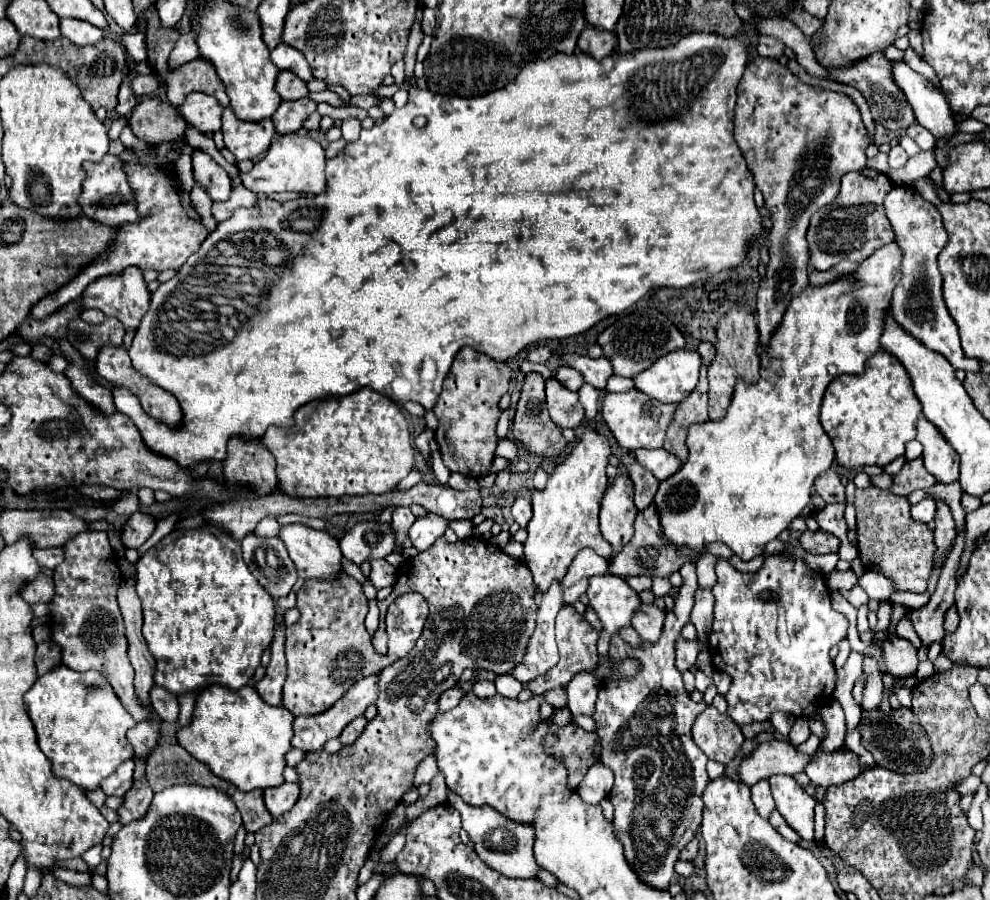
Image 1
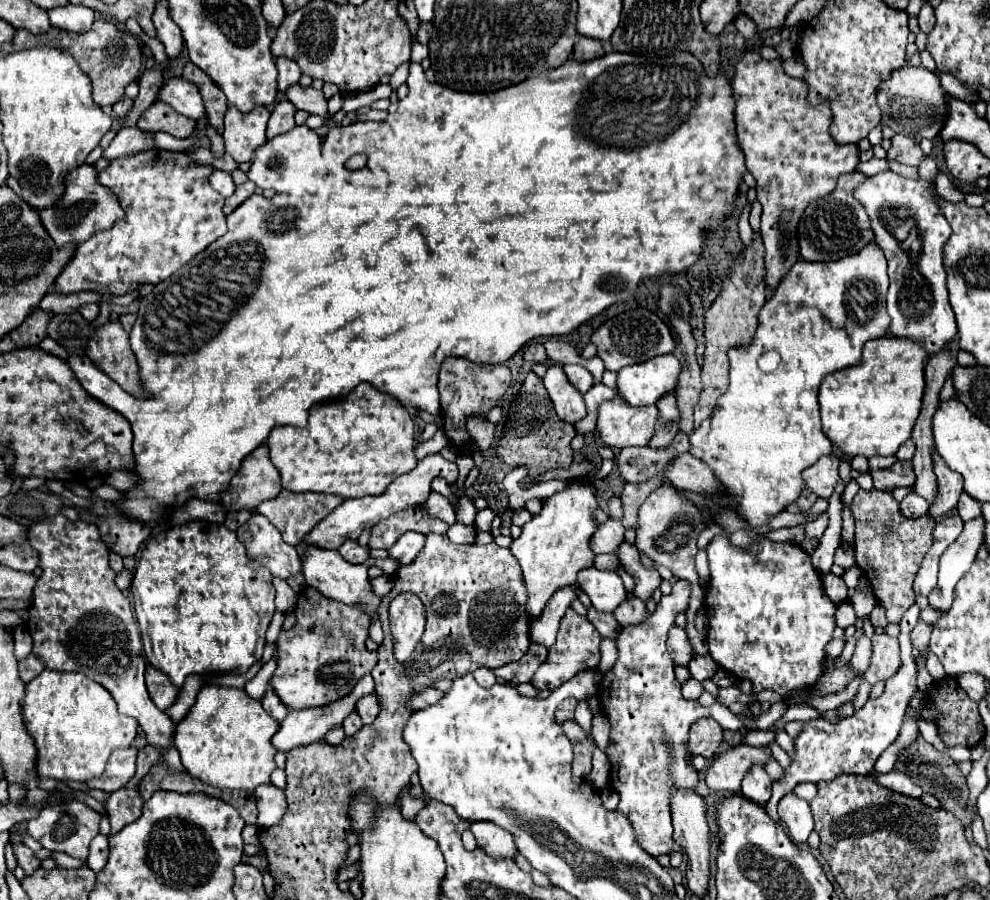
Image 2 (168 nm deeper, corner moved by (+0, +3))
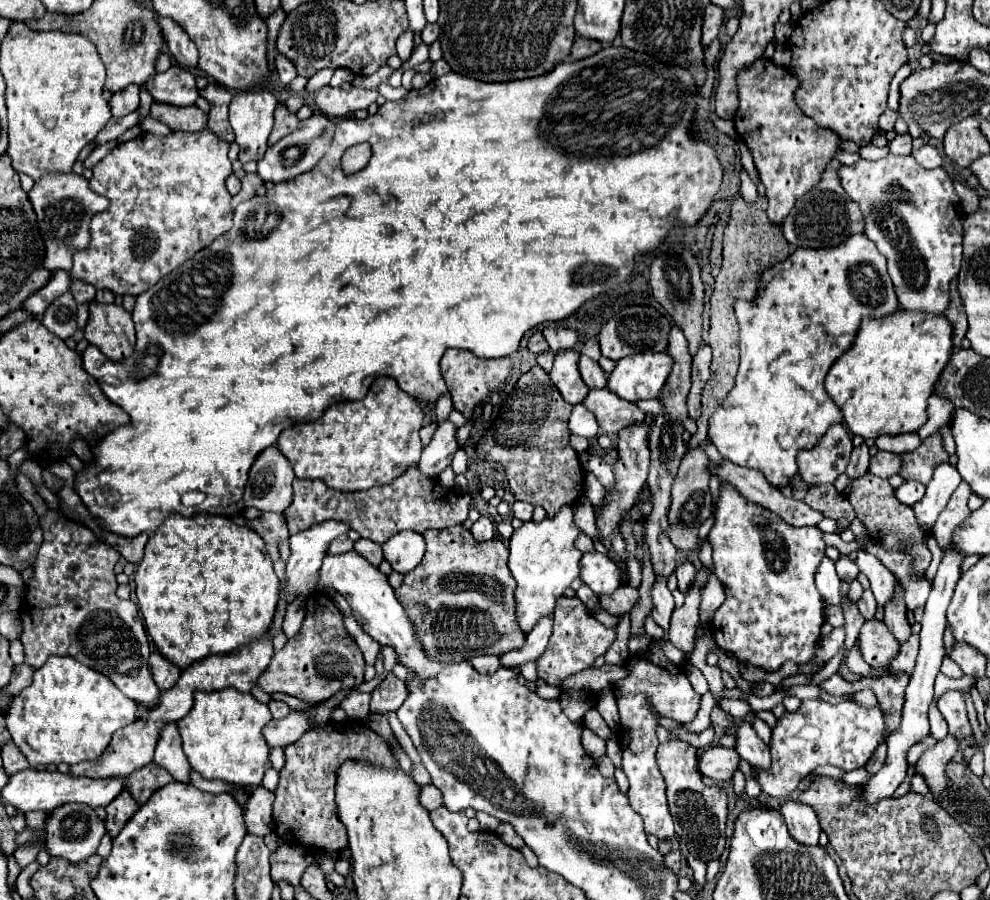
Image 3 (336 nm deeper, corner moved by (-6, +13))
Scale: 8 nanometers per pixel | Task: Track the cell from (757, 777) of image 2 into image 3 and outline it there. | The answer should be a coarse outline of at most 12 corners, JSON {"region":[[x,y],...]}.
{"region":[[749,722],[737,726],[735,750],[751,766],[771,764],[769,746]]}

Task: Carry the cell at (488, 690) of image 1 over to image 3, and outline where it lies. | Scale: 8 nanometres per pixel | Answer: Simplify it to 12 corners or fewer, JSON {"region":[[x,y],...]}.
{"region":[[475,656],[471,666],[479,674],[499,668],[497,656]]}

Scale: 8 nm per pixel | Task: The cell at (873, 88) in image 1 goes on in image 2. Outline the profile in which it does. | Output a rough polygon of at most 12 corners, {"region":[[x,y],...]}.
{"region":[[893,70],[877,104],[893,132],[933,140],[947,114],[939,78]]}

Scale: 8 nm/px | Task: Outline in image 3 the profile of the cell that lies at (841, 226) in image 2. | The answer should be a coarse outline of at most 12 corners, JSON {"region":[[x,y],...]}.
{"region":[[831,160],[781,224],[797,248],[837,246],[863,232]]}

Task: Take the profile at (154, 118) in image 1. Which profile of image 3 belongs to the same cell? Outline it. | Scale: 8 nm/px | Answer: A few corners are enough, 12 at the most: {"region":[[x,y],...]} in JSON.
{"region":[[151,106],[151,118],[171,130],[199,132],[207,114],[197,106]]}

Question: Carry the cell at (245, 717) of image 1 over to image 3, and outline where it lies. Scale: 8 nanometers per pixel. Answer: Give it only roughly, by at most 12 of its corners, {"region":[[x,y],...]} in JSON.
{"region":[[235,688],[195,692],[177,722],[203,778],[257,788],[267,704]]}

